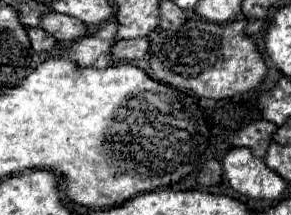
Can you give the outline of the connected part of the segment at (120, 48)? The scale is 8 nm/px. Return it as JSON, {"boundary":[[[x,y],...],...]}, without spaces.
{"boundary":[[[150,37],[118,41],[118,43],[112,47],[112,59],[114,59],[114,61],[134,61],[134,59],[146,59],[148,49],[150,49]]]}

